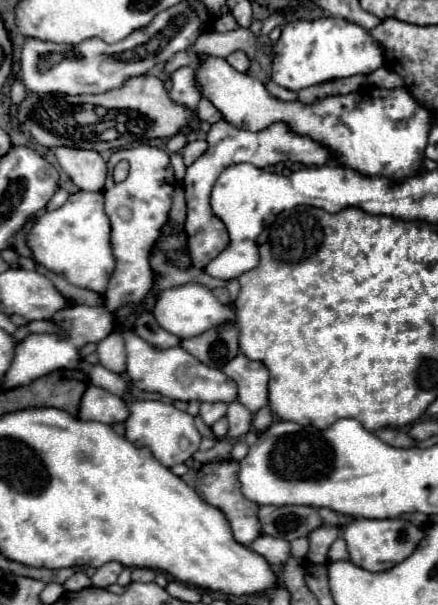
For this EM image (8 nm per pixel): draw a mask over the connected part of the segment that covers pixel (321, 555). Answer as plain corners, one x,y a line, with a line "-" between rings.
319,510
319,516
323,518
323,524
309,534
309,554
307,554
309,564
327,564
327,552
341,534
339,528
339,524
343,524
341,514
333,514
333,510

